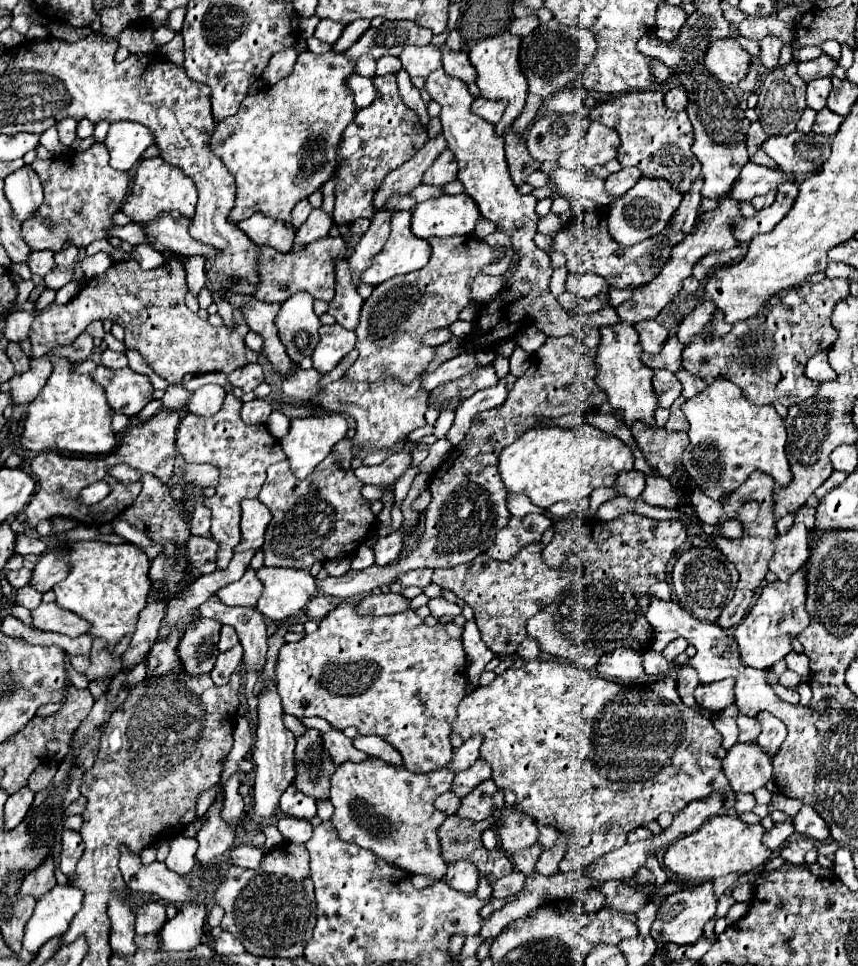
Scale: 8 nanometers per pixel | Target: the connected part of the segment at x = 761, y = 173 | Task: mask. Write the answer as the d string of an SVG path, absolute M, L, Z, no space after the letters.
M747 163L741 171L741 179L737 181L737 187L741 193L729 193L729 197L733 199L741 199L741 201L751 201L755 195L765 195L771 189L777 189L779 185L787 183L787 181L797 181L797 173L791 171L783 171L783 169L771 169L765 165L757 165L757 163Z

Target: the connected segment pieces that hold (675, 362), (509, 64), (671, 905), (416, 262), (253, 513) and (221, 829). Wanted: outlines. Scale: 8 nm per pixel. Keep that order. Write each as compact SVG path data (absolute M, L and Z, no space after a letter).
M671 337L665 341L665 345L661 347L661 351L657 355L641 353L641 359L651 369L669 369L675 373L681 369L681 351L683 351L683 345L679 343L679 339Z
M505 31L501 35L477 41L475 47L471 47L471 51L469 51L471 65L477 71L475 83L481 91L481 97L493 99L493 101L499 101L499 99L507 101L507 111L503 113L501 121L495 125L497 135L503 135L505 129L521 115L523 105L525 105L525 97L527 97L527 83L525 83L525 77L519 67L519 43L521 43L521 39L517 39L515 35L509 35L509 31Z
M705 881L687 891L673 893L665 897L661 907L657 909L657 919L651 927L651 937L659 943L667 943L667 941L673 941L677 945L695 943L703 935L705 923L715 915L715 909L717 909L717 897L713 891L713 881Z
M393 211L393 219L391 219L391 235L387 239L387 243L383 245L383 249L379 251L379 255L373 257L373 263L363 271L361 275L361 283L373 285L377 287L379 283L397 277L397 275L405 275L411 271L417 271L421 267L427 265L429 255L431 255L431 247L425 239L417 239L411 233L411 211Z
M243 499L241 501L241 543L237 551L259 549L263 545L265 527L271 521L269 509L259 499Z
M213 803L207 811L209 821L203 825L203 829L197 833L199 849L197 849L197 861L203 867L211 867L219 863L221 855L233 845L235 829L223 823L221 819L221 805Z

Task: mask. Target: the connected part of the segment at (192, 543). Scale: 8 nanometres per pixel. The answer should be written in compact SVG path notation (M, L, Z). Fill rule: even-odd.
M191 537L189 539L189 559L197 563L197 577L203 573L213 573L217 569L215 565L215 553L217 553L217 541L215 537Z

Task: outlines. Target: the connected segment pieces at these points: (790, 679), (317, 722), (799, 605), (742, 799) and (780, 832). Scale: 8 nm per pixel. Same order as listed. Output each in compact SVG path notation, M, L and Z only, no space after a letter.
M787 669L779 678L779 683L787 689L797 690L801 683L801 677Z
M304 717L300 718L300 721L307 728L315 728L321 731L321 733L325 733L333 729L333 727L325 719L322 719L320 717Z
M807 565L789 577L789 581L773 581L761 589L761 595L745 619L735 627L733 639L739 645L741 663L753 669L767 669L791 651L791 639L797 637L811 617L805 609L807 601Z
M737 795L735 809L739 813L749 813L749 811L753 811L753 807L755 807L755 797L753 795Z
M777 823L773 829L769 829L769 831L763 835L763 843L765 843L765 847L769 847L771 851L775 851L775 849L779 849L779 847L785 843L785 839L787 839L791 833L793 833L793 825L791 825L791 823Z

